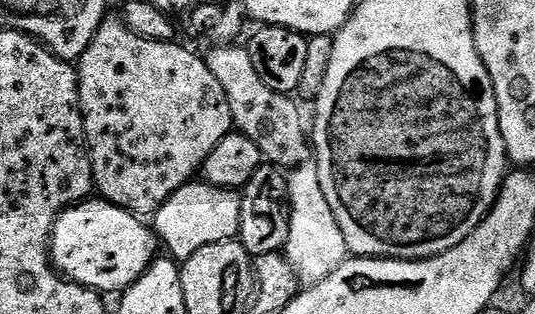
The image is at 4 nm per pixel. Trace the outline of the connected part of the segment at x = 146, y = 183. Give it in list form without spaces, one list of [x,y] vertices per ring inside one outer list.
[[[104,20],[99,29],[93,35],[89,47],[79,56],[77,72],[79,75],[79,109],[83,112],[83,135],[85,144],[91,158],[91,179],[98,196],[102,200],[113,203],[125,211],[144,219],[150,218],[177,191],[182,185],[186,185],[202,170],[205,159],[209,159],[209,151],[225,139],[225,135],[232,132],[231,112],[229,111],[229,99],[225,99],[225,87],[217,83],[213,71],[209,71],[206,60],[199,57],[191,49],[186,49],[180,43],[169,41],[154,41],[153,39],[141,39],[141,35],[133,35],[133,31],[123,24],[122,20]]]

